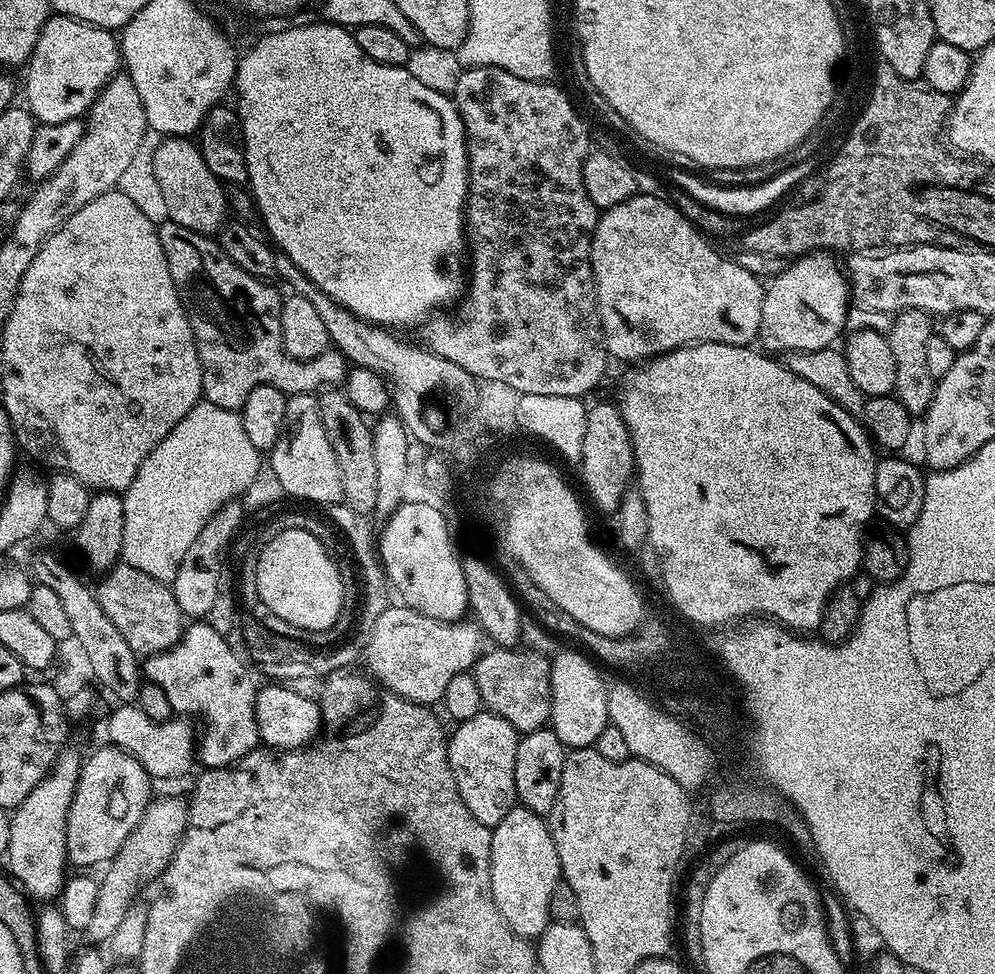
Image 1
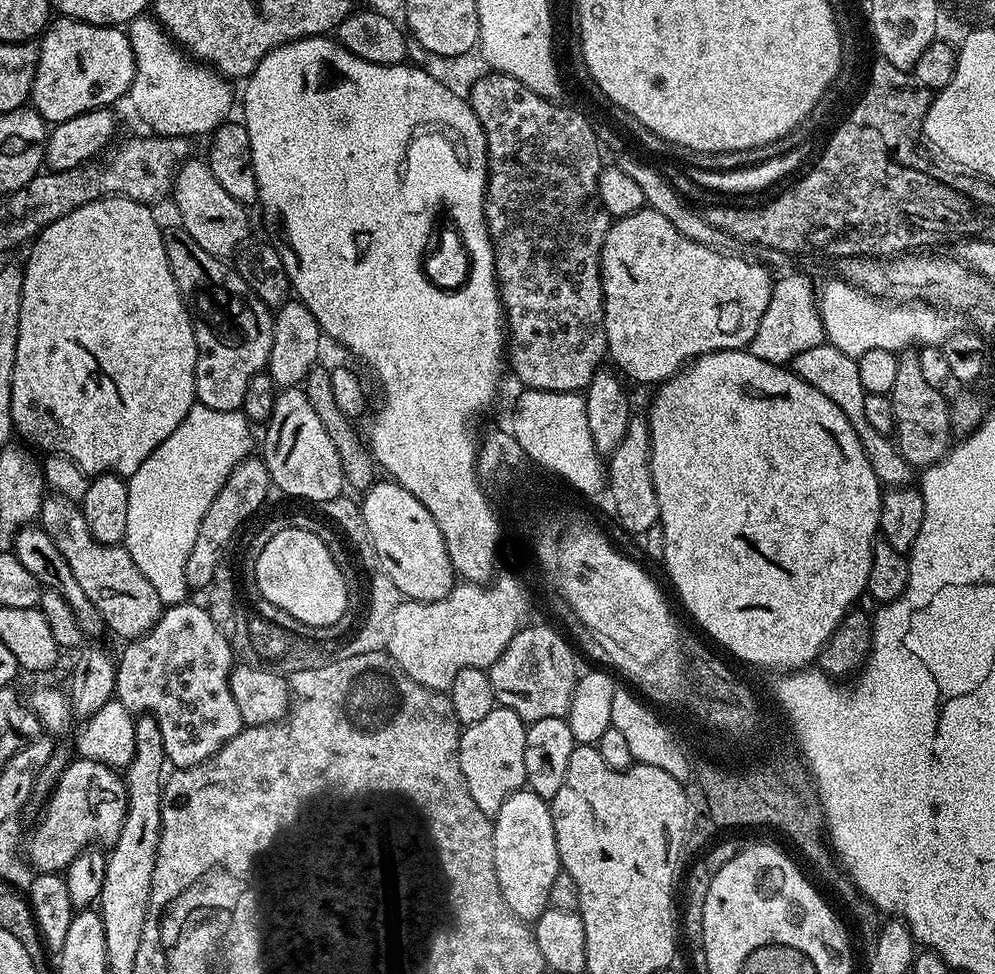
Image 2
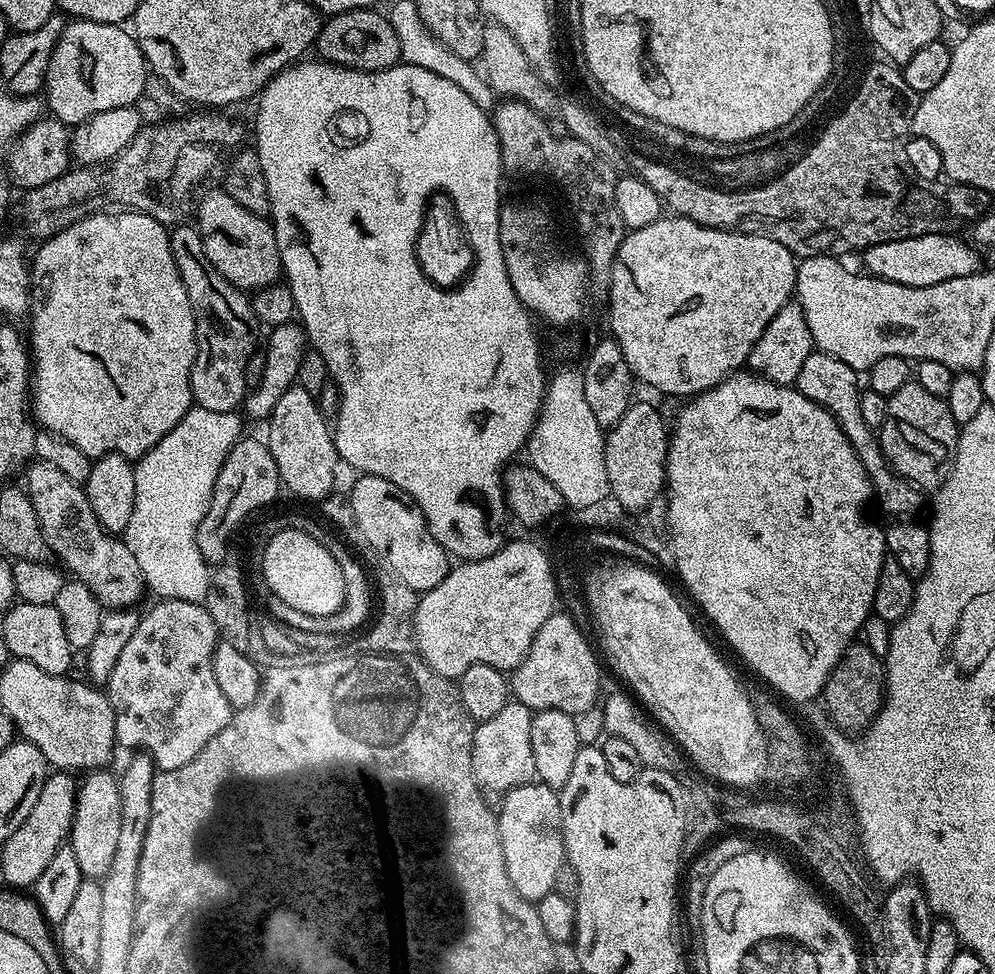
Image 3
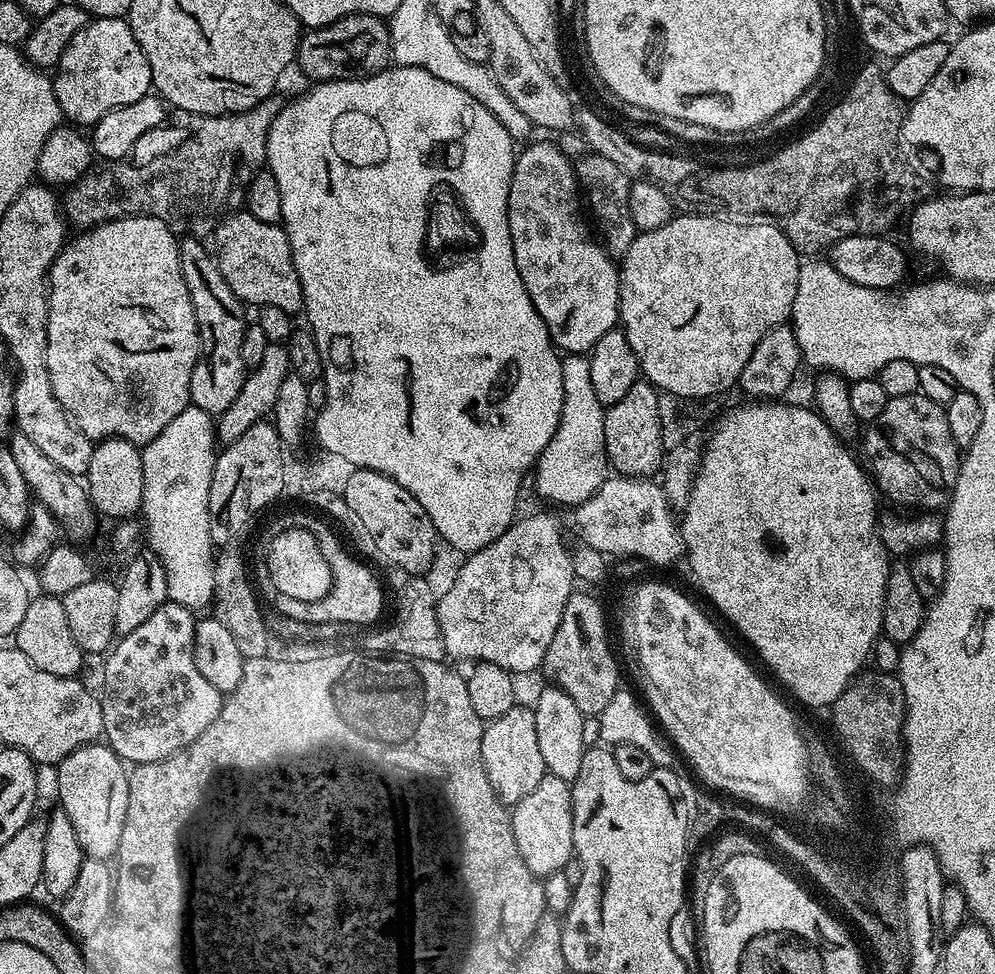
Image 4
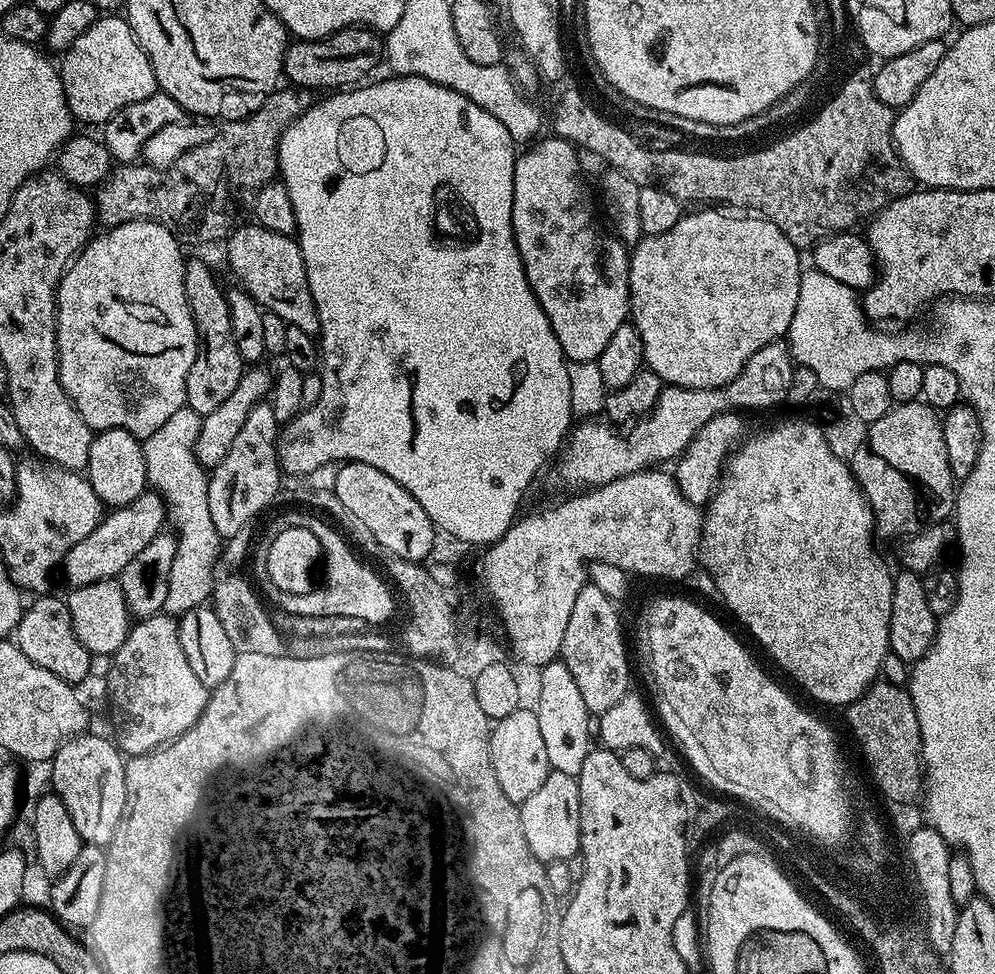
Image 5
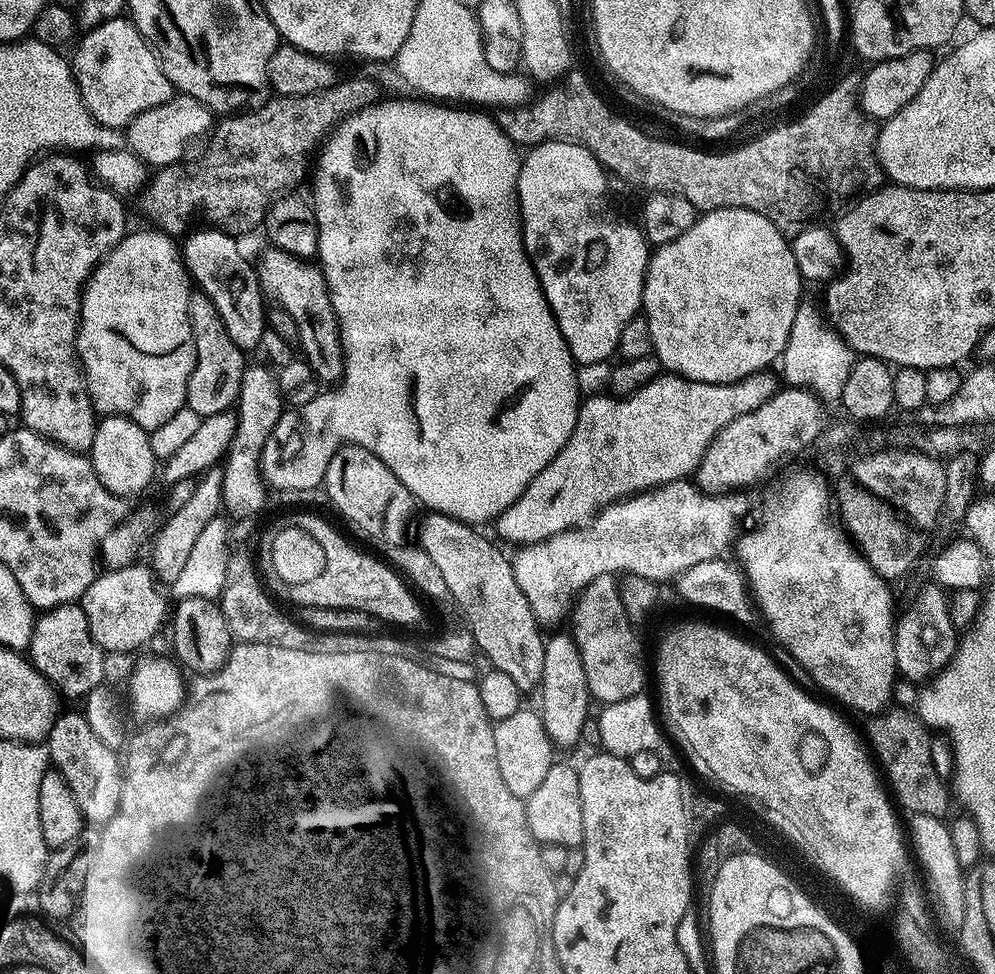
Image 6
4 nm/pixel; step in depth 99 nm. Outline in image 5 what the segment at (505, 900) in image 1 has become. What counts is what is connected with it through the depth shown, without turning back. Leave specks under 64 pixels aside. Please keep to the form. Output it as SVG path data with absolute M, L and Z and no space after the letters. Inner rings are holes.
M549 771L546 782L530 794L518 805L520 809L520 821L522 822L522 834L526 834L526 846L534 856L537 856L545 865L553 864L556 860L567 861L580 851L580 781L570 774Z

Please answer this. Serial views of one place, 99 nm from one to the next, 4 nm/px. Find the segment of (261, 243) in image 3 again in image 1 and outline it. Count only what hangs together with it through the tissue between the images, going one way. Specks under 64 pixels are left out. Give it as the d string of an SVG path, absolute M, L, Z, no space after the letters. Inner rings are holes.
M169 136L159 141L161 144L152 152L152 176L156 179L156 188L164 199L167 219L178 226L186 226L186 230L194 230L205 234L219 233L225 223L230 209L225 185L214 174L210 174L210 166L206 166L206 158L202 158L199 147L191 139L183 136Z

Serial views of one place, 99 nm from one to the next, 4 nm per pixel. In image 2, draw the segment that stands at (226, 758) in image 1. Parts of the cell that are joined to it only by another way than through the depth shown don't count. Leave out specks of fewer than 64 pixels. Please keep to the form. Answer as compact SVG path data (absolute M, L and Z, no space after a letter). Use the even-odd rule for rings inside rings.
M185 602L182 604L169 605L159 618L159 622L155 624L144 636L139 636L133 641L129 641L124 647L122 656L117 659L116 668L116 695L115 697L123 702L123 706L133 714L148 713L156 718L159 724L159 730L162 733L164 754L167 761L175 769L193 768L200 765L203 761L212 757L218 749L225 744L226 741L232 740L238 733L243 731L244 723L241 718L238 704L234 700L233 692L229 686L229 676L235 665L235 657L232 652L231 641L221 632L219 626L212 620L207 607L203 605L192 604L193 602Z

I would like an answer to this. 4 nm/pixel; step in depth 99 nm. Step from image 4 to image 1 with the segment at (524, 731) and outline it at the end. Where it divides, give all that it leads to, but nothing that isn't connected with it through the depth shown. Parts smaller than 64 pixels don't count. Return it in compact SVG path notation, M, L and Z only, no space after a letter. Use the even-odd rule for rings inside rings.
M482 710L474 718L461 720L451 729L447 737L448 769L454 774L454 782L466 810L482 822L482 826L494 829L512 808L517 807L515 790L515 754L521 740L521 733L516 731L506 718Z

